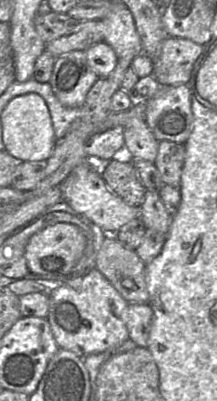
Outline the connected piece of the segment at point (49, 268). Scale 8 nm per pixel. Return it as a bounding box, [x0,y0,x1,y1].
[25,223,86,279]

